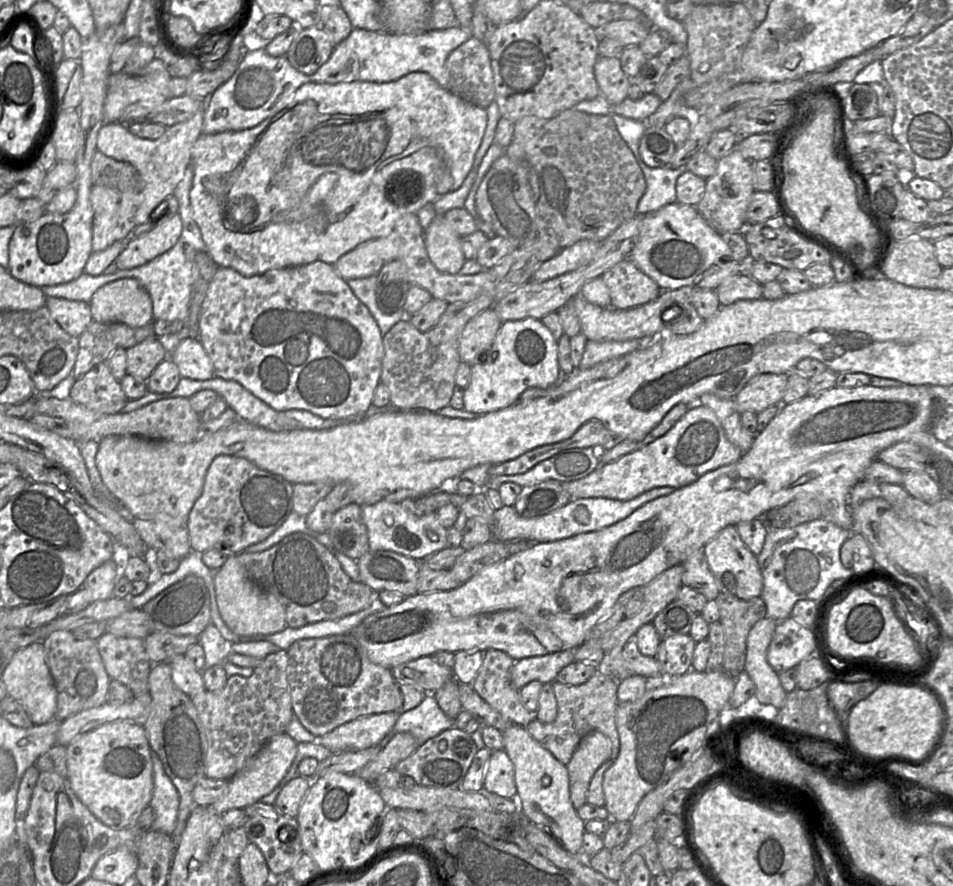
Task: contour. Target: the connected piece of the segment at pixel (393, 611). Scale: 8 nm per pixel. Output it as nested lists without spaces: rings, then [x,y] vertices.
[[[907,384],[887,388],[870,385],[853,388],[835,386],[819,394],[807,395],[796,402],[782,404],[780,411],[765,429],[755,434],[751,448],[743,453],[737,462],[709,471],[693,483],[675,489],[669,495],[661,496],[647,502],[628,517],[611,526],[552,542],[533,543],[524,551],[483,567],[472,578],[455,589],[418,592],[413,596],[407,596],[402,602],[385,607],[380,612],[369,615],[358,626],[352,629],[349,634],[362,646],[371,662],[388,669],[422,656],[431,656],[438,651],[456,653],[458,651],[484,652],[495,649],[505,652],[514,661],[519,661],[523,658],[543,656],[564,650],[574,650],[586,641],[586,634],[599,620],[608,614],[623,593],[632,588],[643,587],[667,569],[682,564],[694,552],[703,549],[710,540],[727,526],[736,526],[740,522],[750,521],[755,518],[762,519],[762,516],[773,508],[783,506],[795,499],[805,498],[815,499],[819,502],[822,519],[832,522],[843,529],[855,531],[853,516],[847,505],[847,494],[851,487],[864,479],[866,468],[876,460],[879,452],[898,442],[909,440],[912,435],[918,432],[929,430],[932,417],[933,400],[928,392],[928,386],[912,386]]]

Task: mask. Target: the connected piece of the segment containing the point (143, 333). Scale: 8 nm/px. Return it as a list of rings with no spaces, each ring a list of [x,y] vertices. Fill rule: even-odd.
[[[92,321],[78,337],[79,348],[72,379],[80,378],[94,366],[106,361],[115,349],[128,349],[151,336],[154,336],[152,323],[133,328],[122,323]]]

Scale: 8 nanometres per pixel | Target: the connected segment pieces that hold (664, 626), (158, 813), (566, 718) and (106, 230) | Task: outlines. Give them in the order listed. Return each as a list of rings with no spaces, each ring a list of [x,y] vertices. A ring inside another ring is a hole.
[[[675,599],[653,619],[652,624],[661,640],[675,635],[687,635],[698,614],[683,602]]]
[[[151,751],[151,759],[154,788],[149,805],[155,812],[151,830],[171,835],[176,827],[178,816],[178,791],[166,775],[162,762],[153,751]]]
[[[598,671],[585,683],[570,686],[554,681],[553,691],[557,701],[557,716],[552,723],[542,723],[534,718],[525,728],[527,732],[538,741],[543,748],[550,751],[562,764],[567,765],[575,752],[581,739],[592,731],[603,733],[610,741],[611,756],[595,772],[587,791],[586,802],[604,807],[605,799],[602,789],[604,773],[611,767],[619,754],[619,735],[616,728],[615,714],[618,705],[617,681],[603,675]]]
[[[199,110],[189,120],[166,127],[164,134],[155,140],[135,136],[126,124],[105,122],[97,136],[97,150],[115,160],[132,164],[139,173],[139,180],[128,192],[105,186],[92,186],[92,252],[102,251],[116,241],[127,241],[134,229],[147,222],[151,212],[173,194],[186,168],[191,164],[191,150],[202,134],[203,121],[204,111]]]

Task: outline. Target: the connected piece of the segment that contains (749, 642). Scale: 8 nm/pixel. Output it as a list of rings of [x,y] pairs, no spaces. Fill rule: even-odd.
[[[765,617],[751,628],[746,640],[744,671],[755,684],[755,697],[759,703],[780,709],[788,693],[782,687],[778,673],[767,662],[767,650],[777,623]]]

